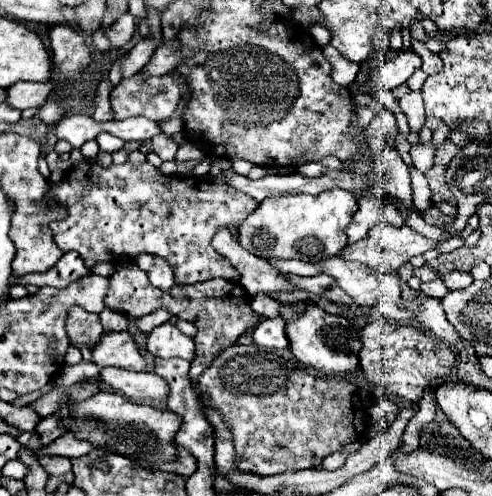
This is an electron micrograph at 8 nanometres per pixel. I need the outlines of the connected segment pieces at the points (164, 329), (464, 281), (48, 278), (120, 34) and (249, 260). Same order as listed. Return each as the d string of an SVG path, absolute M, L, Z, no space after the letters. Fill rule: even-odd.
M162 324L148 336L148 350L158 358L184 358L194 360L194 340L182 334L174 324Z
M450 272L442 278L448 290L458 290L458 288L468 288L472 284L472 274L470 272Z
M66 252L56 264L54 268L50 268L48 272L40 272L40 274L26 274L22 278L18 278L18 284L26 286L26 284L34 284L38 288L42 286L54 286L54 288L66 288L70 282L76 282L84 276L90 274L90 268L86 268L84 260L76 254L76 252Z
M124 12L124 14L118 18L118 22L108 28L110 50L120 50L120 48L124 48L124 46L130 42L134 30L136 30L136 20L134 20L134 16L130 16L128 12Z
M218 228L214 236L214 250L220 256L226 256L234 268L240 272L240 284L246 288L248 294L258 292L280 292L280 290L296 290L294 284L290 284L282 272L278 272L274 266L270 266L266 260L246 252L238 242L232 240L232 234L228 228Z

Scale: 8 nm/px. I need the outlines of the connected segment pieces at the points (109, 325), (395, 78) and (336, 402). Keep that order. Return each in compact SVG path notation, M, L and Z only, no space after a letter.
M104 310L100 314L100 320L102 320L102 326L104 330L112 330L112 332L122 332L122 330L128 330L128 318L120 312L114 312L114 310Z
M400 52L396 58L382 64L368 80L370 92L378 90L394 90L404 84L418 68L422 66L422 58L416 52Z
M234 344L220 352L220 356L206 368L198 382L192 386L202 414L206 408L218 408L222 412L222 422L232 432L232 444L236 450L236 468L242 472L252 472L258 476L282 474L288 470L308 470L322 464L322 460L342 446L362 438L364 434L364 412L358 392L352 382L344 378L314 378L302 368L296 368L274 352L266 352L258 346Z

